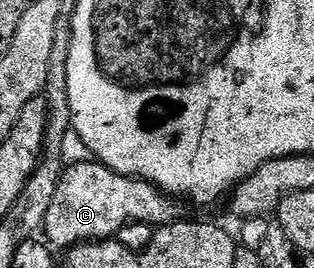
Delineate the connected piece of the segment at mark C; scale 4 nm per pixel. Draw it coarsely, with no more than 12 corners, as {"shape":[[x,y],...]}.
{"shape":[[94,159],[64,168],[47,212],[56,250],[133,223],[170,225],[178,204]]}

